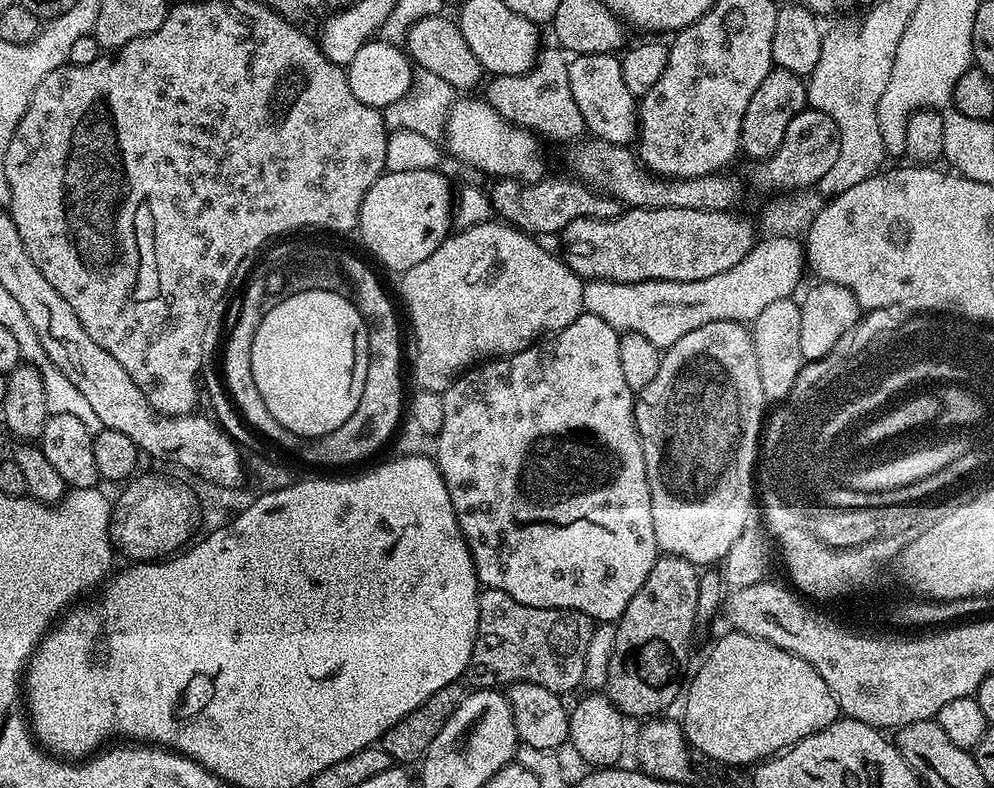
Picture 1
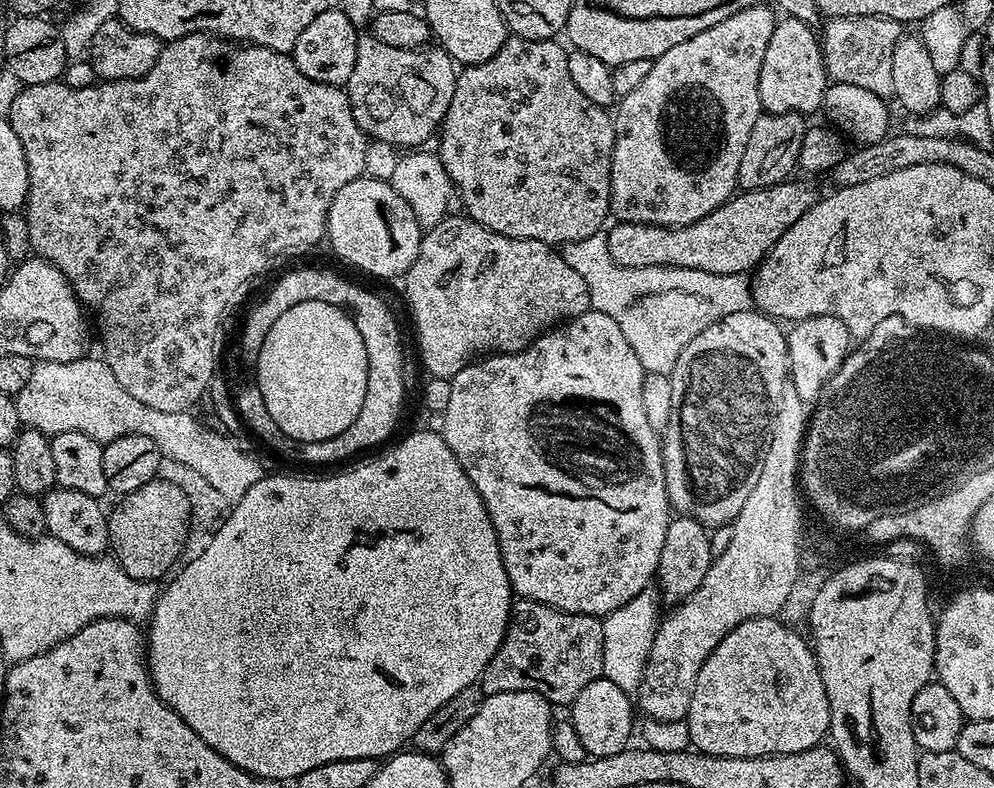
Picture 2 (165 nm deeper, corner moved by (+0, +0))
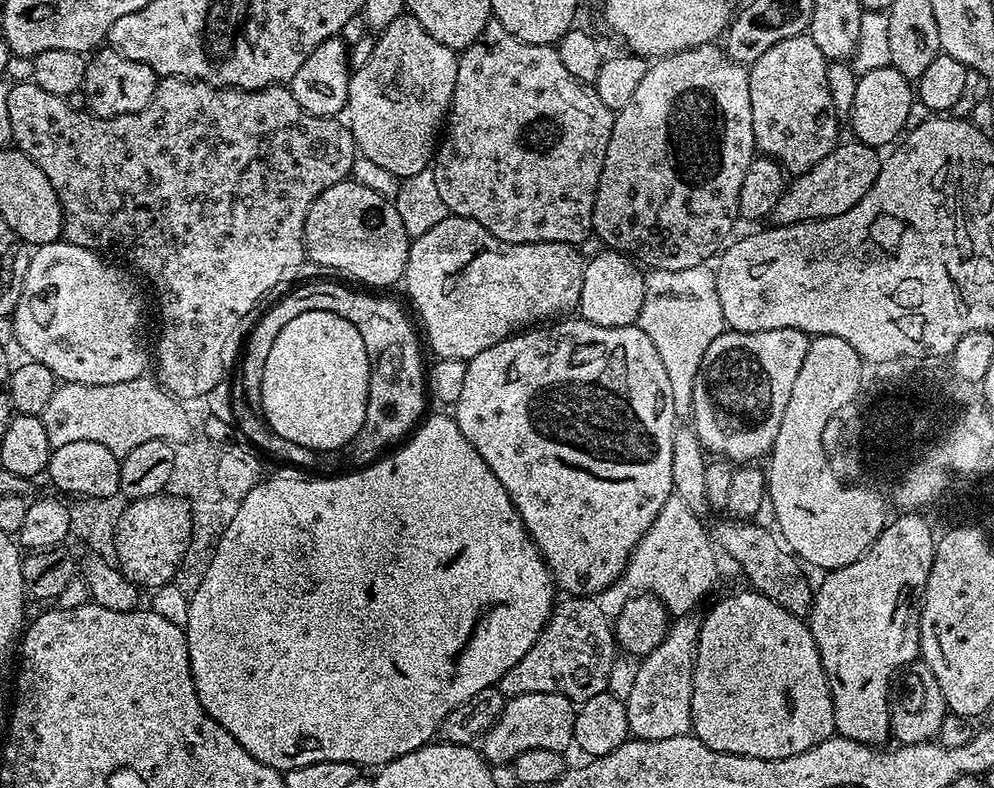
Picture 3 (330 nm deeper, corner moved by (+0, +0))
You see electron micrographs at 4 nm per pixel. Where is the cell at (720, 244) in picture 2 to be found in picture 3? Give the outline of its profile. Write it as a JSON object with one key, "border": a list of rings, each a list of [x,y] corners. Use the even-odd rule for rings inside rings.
{"border":[[[849,139],[849,144],[837,143],[822,162],[818,162],[810,170],[799,173],[796,180],[787,185],[778,202],[772,207],[770,220],[773,225],[804,224],[808,220],[825,220],[838,214],[846,214],[850,206],[862,202],[866,198],[866,190],[874,186],[874,178],[878,178],[882,156],[877,149],[859,140]]]}

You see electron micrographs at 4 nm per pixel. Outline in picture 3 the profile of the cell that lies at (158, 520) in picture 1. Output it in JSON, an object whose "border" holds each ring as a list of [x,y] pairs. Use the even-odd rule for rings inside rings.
{"border":[[[167,490],[150,498],[128,500],[125,505],[116,524],[114,520],[114,531],[110,536],[111,546],[116,547],[115,563],[130,583],[148,590],[153,587],[152,564],[148,560],[156,560],[156,572],[160,576],[172,576],[179,570],[192,540],[194,509],[181,496],[173,496]]]}

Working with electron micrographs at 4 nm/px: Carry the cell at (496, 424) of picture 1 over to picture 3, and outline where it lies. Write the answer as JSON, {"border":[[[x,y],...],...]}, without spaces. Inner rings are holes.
{"border":[[[564,318],[559,322],[549,323],[547,326],[536,326],[531,330],[521,331],[517,335],[507,336],[502,342],[490,346],[490,350],[482,350],[482,354],[478,354],[474,359],[467,361],[466,383],[463,384],[462,395],[458,397],[458,402],[454,406],[454,419],[458,430],[474,446],[474,450],[478,450],[482,462],[486,462],[486,466],[490,466],[494,478],[498,478],[498,482],[502,482],[502,486],[506,490],[510,502],[516,507],[517,514],[522,518],[524,529],[528,532],[528,537],[534,541],[536,549],[539,550],[541,558],[544,559],[544,565],[548,567],[548,571],[552,573],[555,587],[559,589],[559,591],[561,588],[561,593],[570,596],[595,597],[599,592],[606,590],[611,584],[623,576],[624,570],[628,566],[628,559],[632,556],[633,550],[636,549],[638,542],[646,534],[648,527],[654,522],[654,518],[658,518],[658,510],[662,510],[662,506],[666,506],[666,502],[674,494],[672,490],[672,434],[677,427],[678,417],[676,407],[672,401],[672,395],[670,394],[670,378],[666,378],[666,366],[662,366],[662,358],[658,358],[658,350],[654,350],[654,342],[650,342],[650,338],[646,338],[646,334],[639,326],[633,323],[611,328],[610,326],[595,325],[594,322],[583,318],[576,318],[576,320],[568,319],[572,318]]]}

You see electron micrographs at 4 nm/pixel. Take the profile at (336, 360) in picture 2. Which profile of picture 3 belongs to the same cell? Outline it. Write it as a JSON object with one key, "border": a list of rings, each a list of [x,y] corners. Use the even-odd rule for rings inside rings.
{"border":[[[310,310],[306,314],[298,314],[298,318],[287,323],[279,331],[278,338],[274,338],[274,346],[267,355],[263,371],[258,408],[265,424],[274,434],[288,442],[297,443],[301,450],[321,454],[320,452],[332,452],[335,448],[347,449],[360,435],[360,427],[366,418],[368,374],[368,355],[362,334],[358,334],[358,330],[354,330],[346,318],[338,318],[338,314],[330,314],[326,310]]]}

